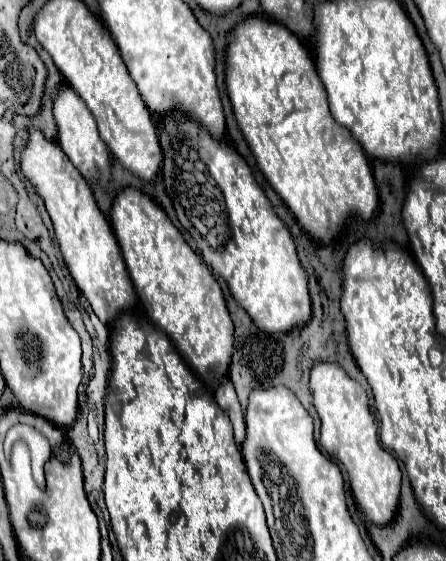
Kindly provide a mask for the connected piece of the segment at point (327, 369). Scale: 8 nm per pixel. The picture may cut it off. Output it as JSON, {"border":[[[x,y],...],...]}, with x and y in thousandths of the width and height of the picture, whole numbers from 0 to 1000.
{"border":[[[709,645],[695,667],[695,695],[704,706],[704,727],[722,749],[717,791],[749,813],[785,852],[785,873],[798,898],[834,934],[874,934],[892,906],[897,884],[897,834],[883,813],[861,802],[848,781],[848,756],[839,749],[821,695],[789,677],[762,649]]]}

